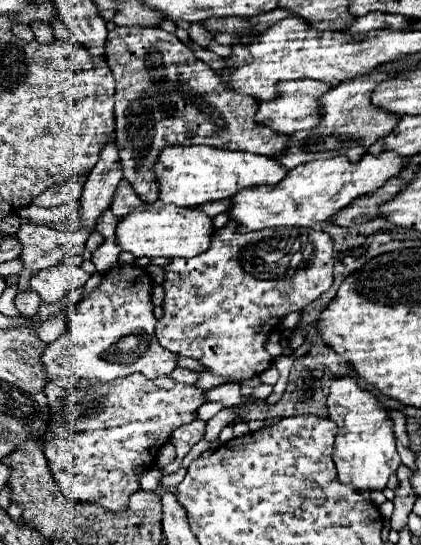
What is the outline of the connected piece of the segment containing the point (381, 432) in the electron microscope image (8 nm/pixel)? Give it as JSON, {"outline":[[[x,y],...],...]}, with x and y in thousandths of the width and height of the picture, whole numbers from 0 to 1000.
{"outline":[[[829,688],[800,692],[791,699],[777,747],[781,747],[781,769],[805,783],[791,828],[805,883],[848,894],[853,901],[862,897],[910,901],[924,872],[933,872],[952,853],[948,831],[938,824],[933,769],[924,765],[924,754],[900,739],[900,732],[886,721],[853,710],[853,703]]]}

